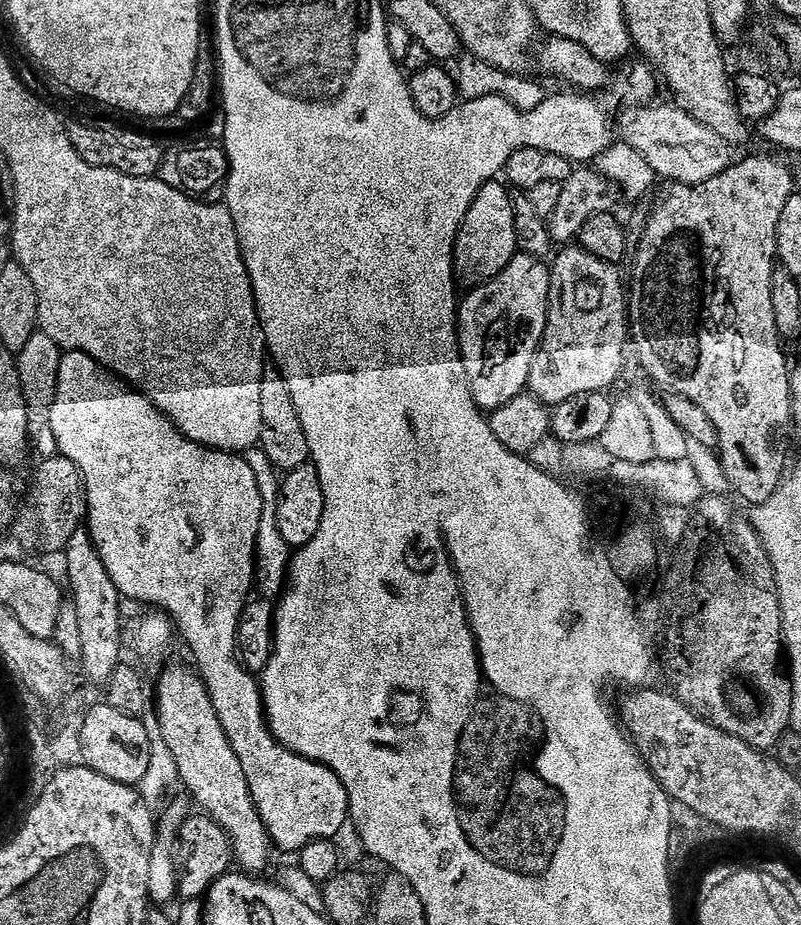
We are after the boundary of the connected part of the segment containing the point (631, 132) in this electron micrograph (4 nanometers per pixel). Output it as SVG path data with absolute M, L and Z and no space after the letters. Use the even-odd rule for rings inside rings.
M667 103L660 104L657 108L641 107L644 109L625 126L624 136L622 136L623 143L638 150L638 154L642 154L642 158L646 158L646 162L650 162L650 166L656 171L656 175L661 181L672 180L668 182L676 184L701 184L726 171L728 165L734 160L733 149L728 143L722 138L718 138L718 134L714 134L714 130L710 130L710 126L702 126L702 122L694 122L694 118L690 118L690 114L686 114L686 110L676 107L675 103Z

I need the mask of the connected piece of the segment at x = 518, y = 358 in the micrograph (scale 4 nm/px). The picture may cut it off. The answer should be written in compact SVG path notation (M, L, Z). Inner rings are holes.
M518 254L494 279L471 289L468 297L463 297L458 308L458 335L460 356L464 359L466 374L470 382L472 397L478 407L491 414L497 408L506 406L515 396L528 388L528 379L536 352L544 340L548 321L548 305L552 298L552 273L543 260Z

